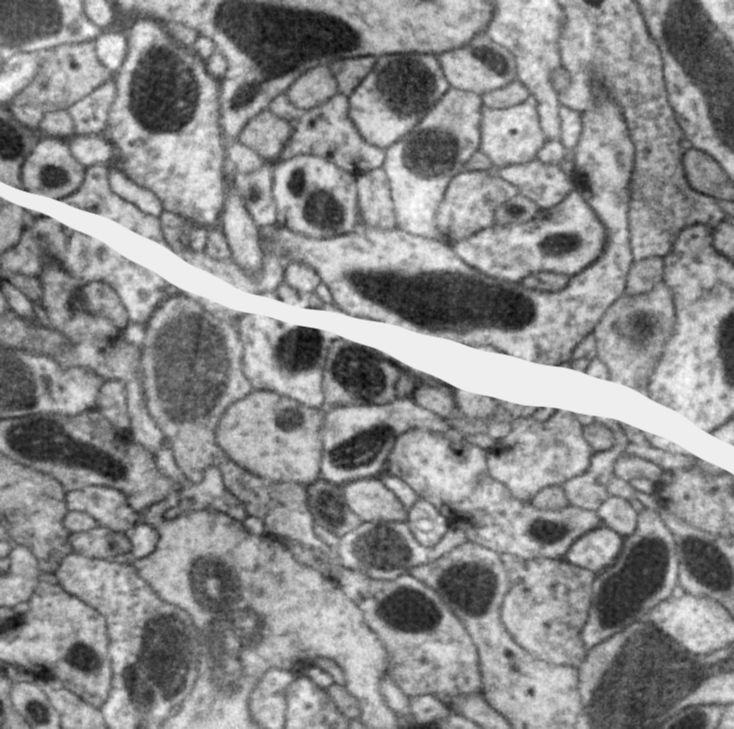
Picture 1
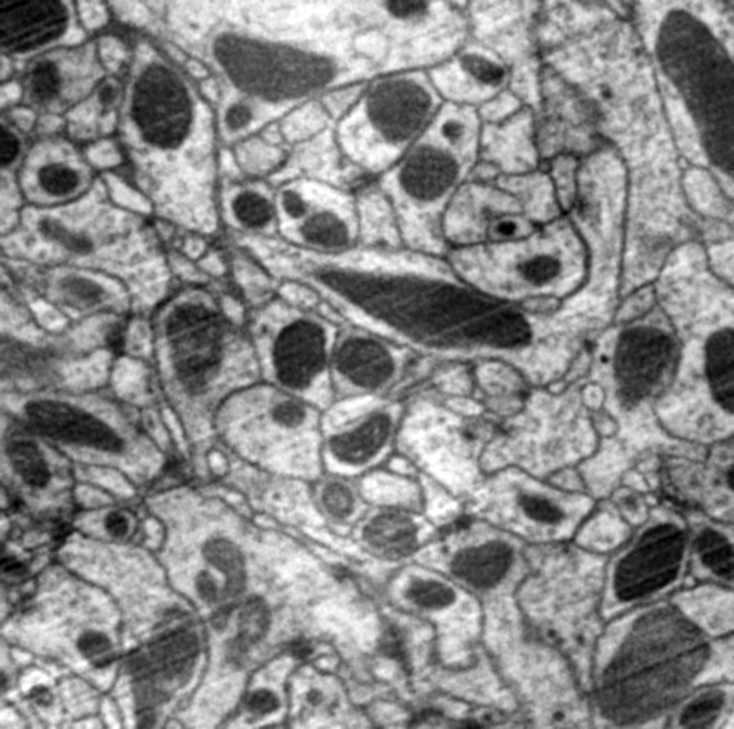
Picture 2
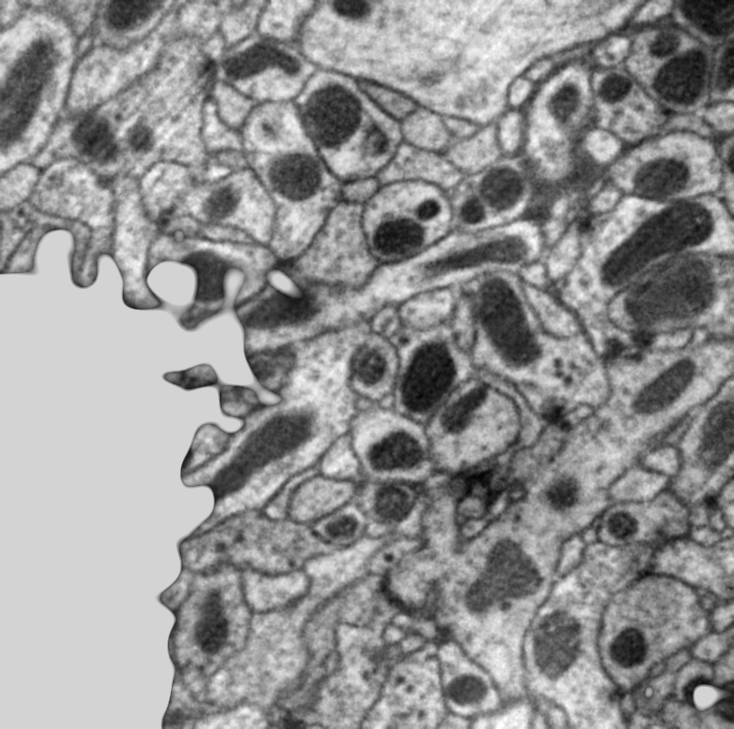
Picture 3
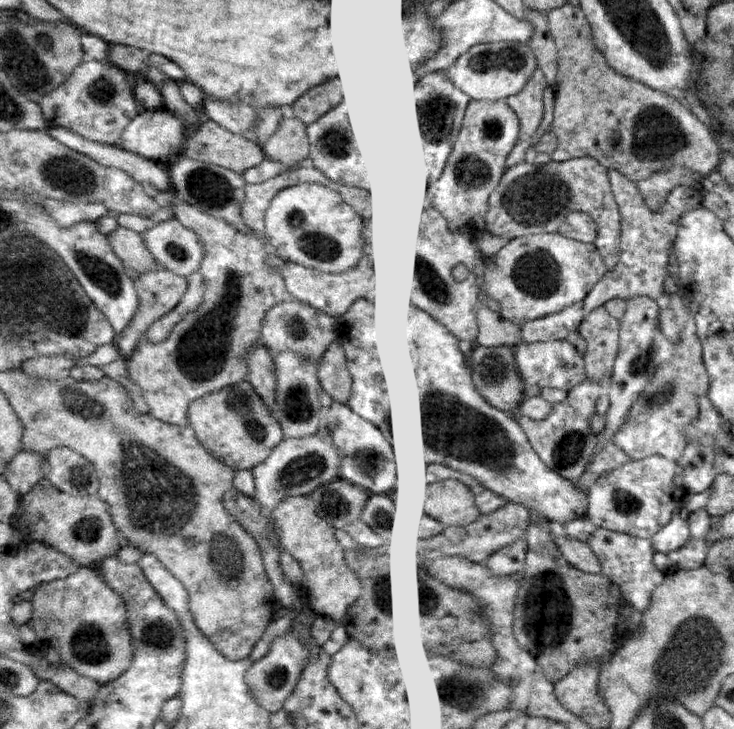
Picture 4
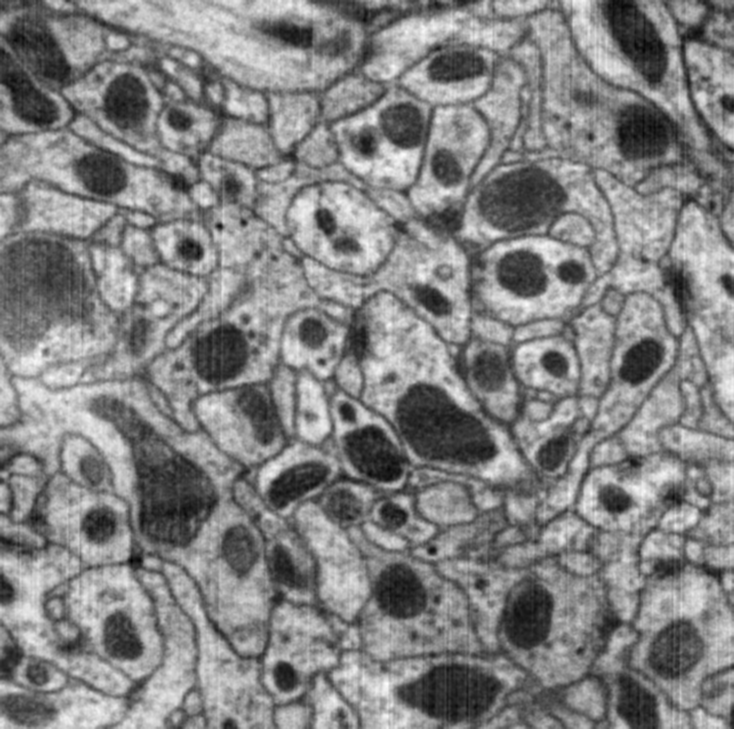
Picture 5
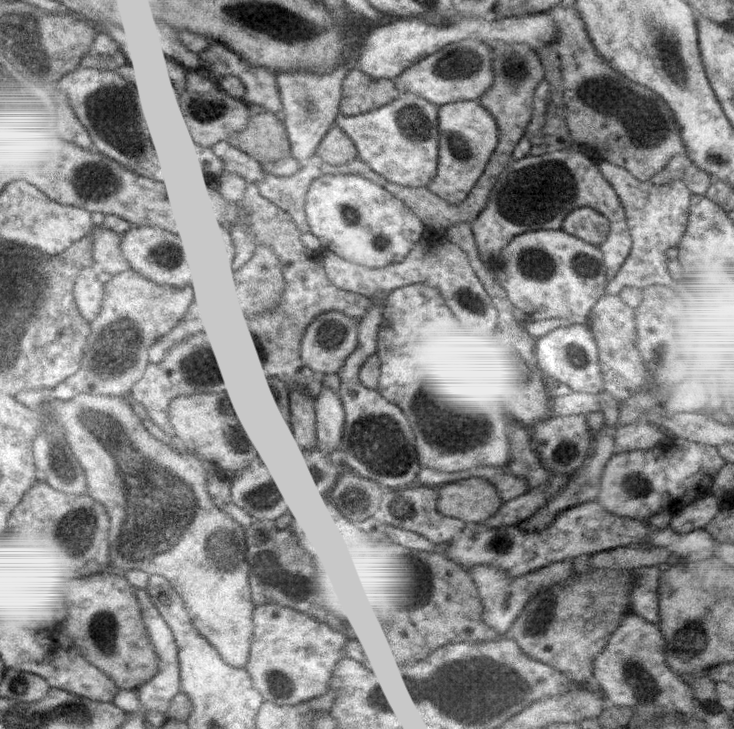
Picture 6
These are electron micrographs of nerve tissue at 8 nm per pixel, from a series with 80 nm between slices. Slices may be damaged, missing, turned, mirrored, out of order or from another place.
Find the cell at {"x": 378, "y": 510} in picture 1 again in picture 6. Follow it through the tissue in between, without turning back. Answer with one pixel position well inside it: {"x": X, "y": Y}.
{"x": 471, "y": 499}

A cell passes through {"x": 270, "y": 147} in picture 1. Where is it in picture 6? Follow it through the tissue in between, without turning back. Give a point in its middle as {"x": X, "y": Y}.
{"x": 266, "y": 139}

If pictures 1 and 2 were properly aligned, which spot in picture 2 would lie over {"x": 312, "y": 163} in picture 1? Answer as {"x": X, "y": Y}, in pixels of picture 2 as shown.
{"x": 304, "y": 185}

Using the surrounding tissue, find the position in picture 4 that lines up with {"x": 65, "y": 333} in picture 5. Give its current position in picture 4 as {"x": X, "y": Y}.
{"x": 50, "y": 335}

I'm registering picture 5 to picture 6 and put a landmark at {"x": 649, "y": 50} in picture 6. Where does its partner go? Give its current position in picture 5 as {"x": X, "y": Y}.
{"x": 633, "y": 56}

